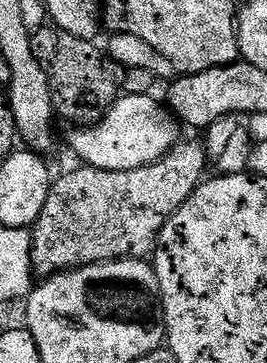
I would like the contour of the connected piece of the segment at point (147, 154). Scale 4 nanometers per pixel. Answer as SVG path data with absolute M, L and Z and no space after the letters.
M124 94L116 99L109 113L94 127L72 130L71 147L80 164L102 171L128 171L148 167L163 158L176 143L180 142L180 124L166 106L151 95Z

